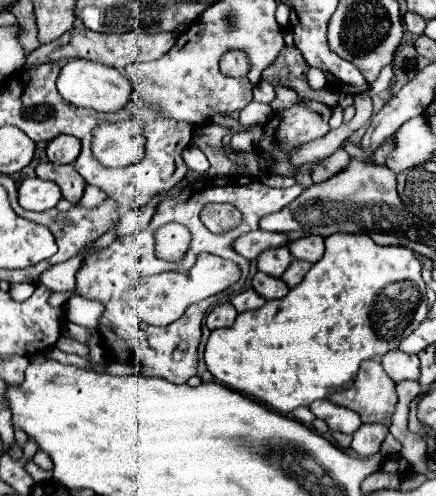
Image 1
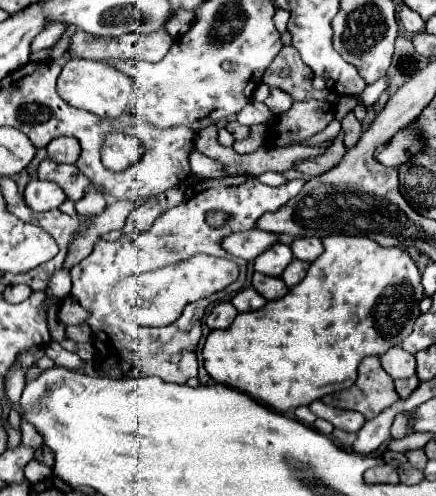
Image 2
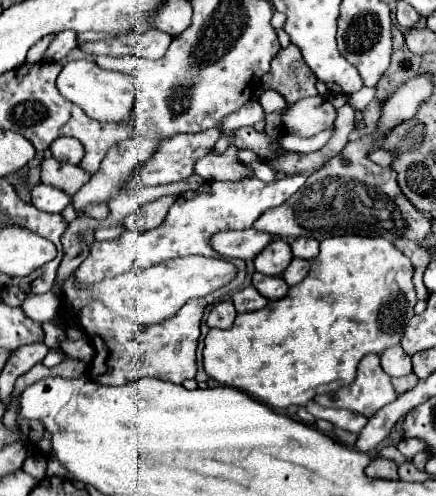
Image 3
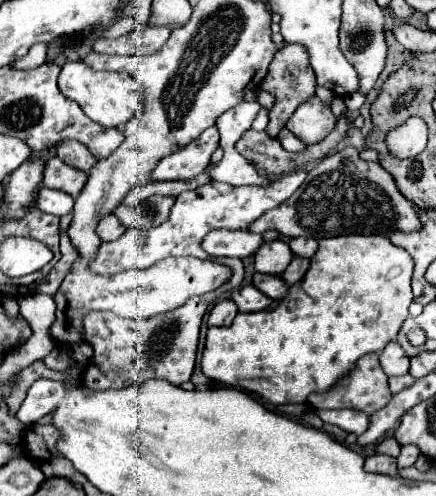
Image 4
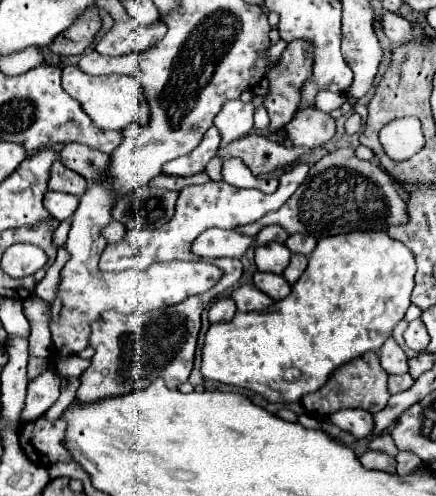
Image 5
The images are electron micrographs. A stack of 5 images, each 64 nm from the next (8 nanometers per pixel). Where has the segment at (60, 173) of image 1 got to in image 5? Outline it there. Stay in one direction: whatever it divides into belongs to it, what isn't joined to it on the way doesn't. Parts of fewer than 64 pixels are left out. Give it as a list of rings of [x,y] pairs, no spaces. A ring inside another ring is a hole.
[[[56,162],[50,172],[50,182],[48,190],[58,190],[58,192],[68,192],[74,196],[82,196],[86,192],[86,180],[78,176],[76,172],[64,168],[62,162]]]

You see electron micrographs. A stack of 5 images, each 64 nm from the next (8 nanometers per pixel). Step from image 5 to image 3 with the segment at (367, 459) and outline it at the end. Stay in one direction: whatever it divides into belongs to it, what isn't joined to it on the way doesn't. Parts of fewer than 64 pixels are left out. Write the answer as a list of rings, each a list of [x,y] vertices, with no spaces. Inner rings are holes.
[[[376,456],[376,458],[366,466],[366,474],[372,476],[372,478],[390,478],[390,480],[396,480],[396,478],[398,478],[396,468],[398,468],[398,466],[396,466],[394,460]]]

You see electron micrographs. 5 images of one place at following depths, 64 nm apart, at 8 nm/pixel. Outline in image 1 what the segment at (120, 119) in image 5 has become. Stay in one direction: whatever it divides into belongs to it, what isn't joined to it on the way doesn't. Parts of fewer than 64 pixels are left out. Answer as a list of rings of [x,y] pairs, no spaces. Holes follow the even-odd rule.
[[[82,58],[70,60],[62,68],[62,72],[56,80],[56,88],[66,102],[76,104],[78,108],[92,108],[92,110],[98,110],[98,112],[118,112],[118,110],[122,110],[128,104],[128,100],[134,92],[132,82],[120,70],[92,62],[92,60],[82,60]]]

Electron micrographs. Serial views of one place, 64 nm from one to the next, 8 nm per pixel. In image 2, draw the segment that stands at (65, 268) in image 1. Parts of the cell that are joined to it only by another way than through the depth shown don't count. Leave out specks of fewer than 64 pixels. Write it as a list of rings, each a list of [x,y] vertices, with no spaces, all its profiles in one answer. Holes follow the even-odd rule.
[[[60,268],[60,272],[56,272],[50,280],[50,288],[48,292],[50,294],[56,294],[58,298],[66,298],[70,294],[70,288],[72,288],[72,282],[70,282],[70,272],[64,272]]]

